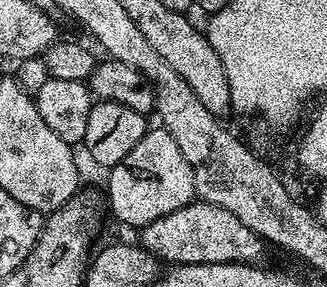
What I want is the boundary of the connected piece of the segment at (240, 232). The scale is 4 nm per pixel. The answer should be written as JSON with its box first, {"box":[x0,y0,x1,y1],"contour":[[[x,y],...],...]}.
{"box":[138,200,265,264],"contour":[[[202,200],[189,203],[177,212],[169,212],[138,231],[138,245],[154,254],[163,264],[240,264],[255,262],[263,254],[265,243],[257,232],[245,228],[233,212]]]}

